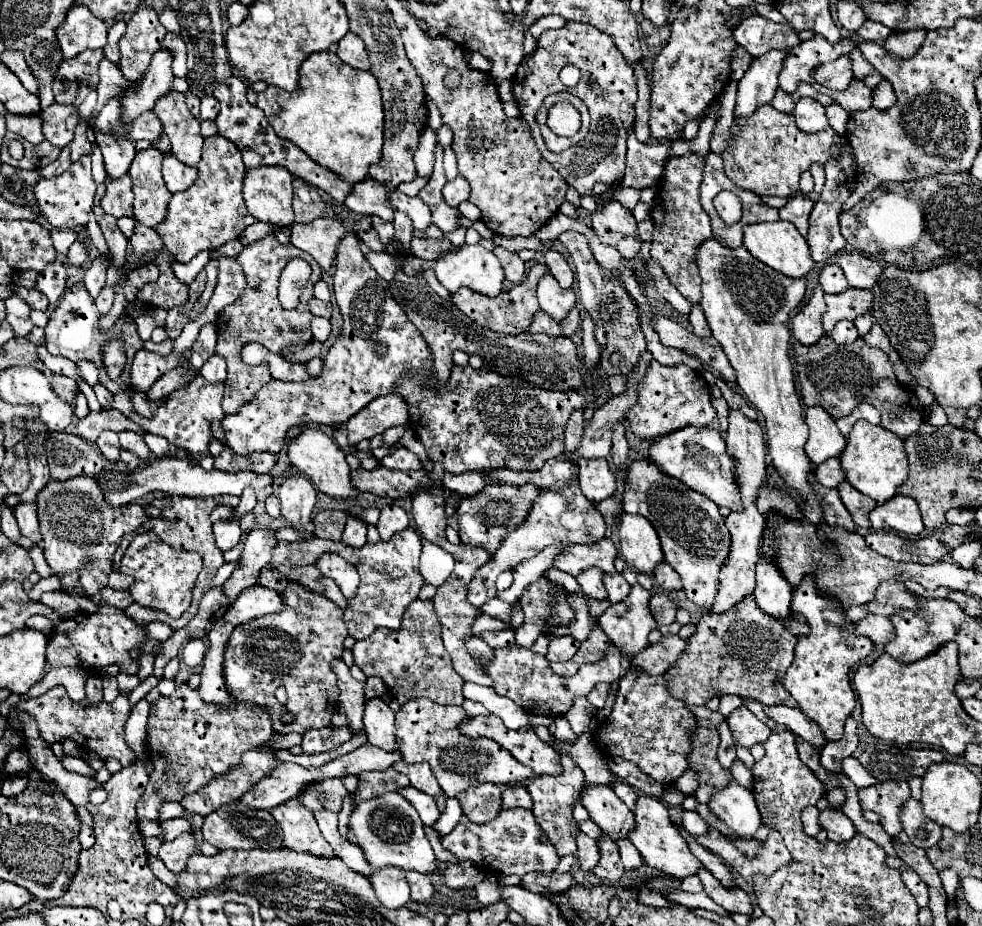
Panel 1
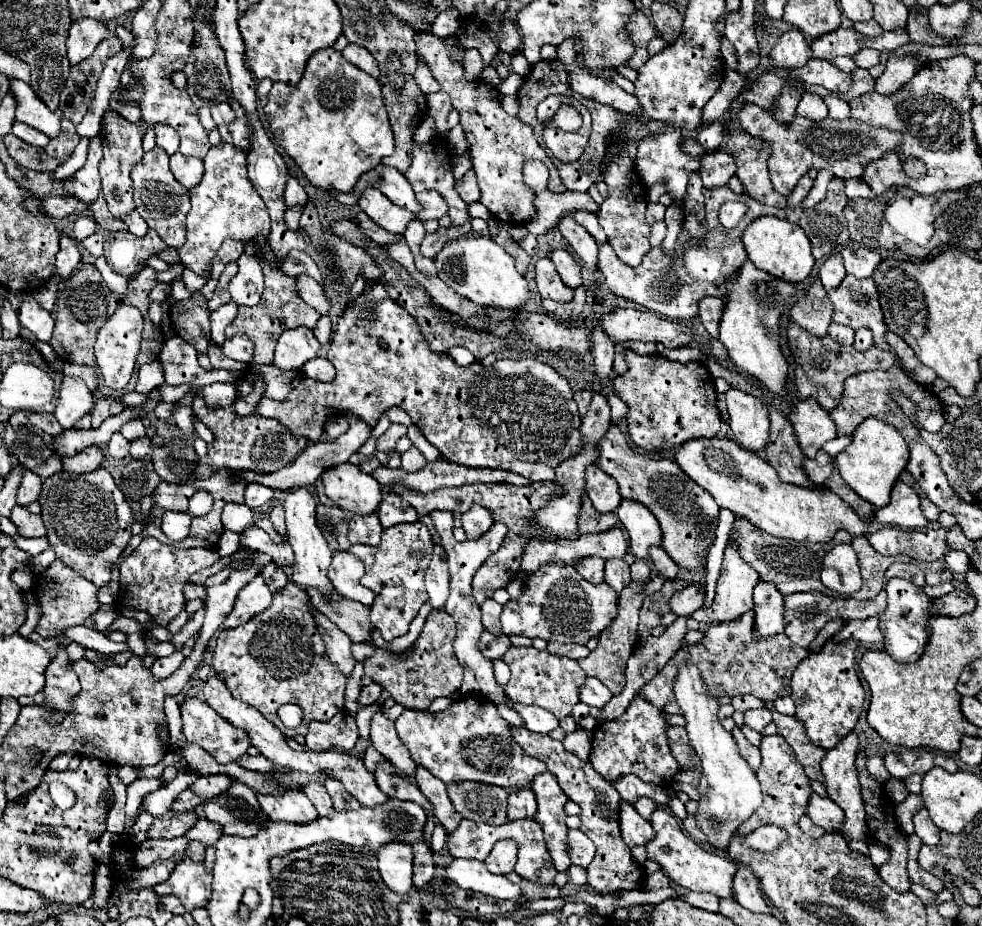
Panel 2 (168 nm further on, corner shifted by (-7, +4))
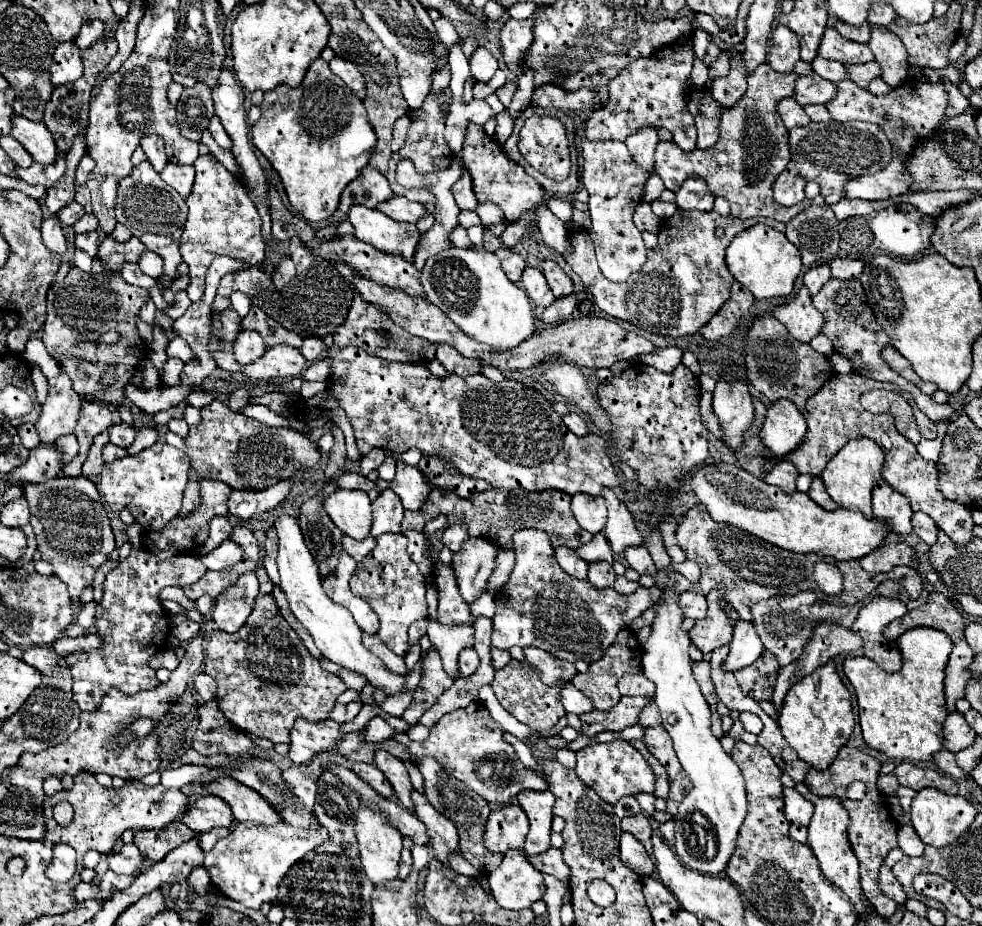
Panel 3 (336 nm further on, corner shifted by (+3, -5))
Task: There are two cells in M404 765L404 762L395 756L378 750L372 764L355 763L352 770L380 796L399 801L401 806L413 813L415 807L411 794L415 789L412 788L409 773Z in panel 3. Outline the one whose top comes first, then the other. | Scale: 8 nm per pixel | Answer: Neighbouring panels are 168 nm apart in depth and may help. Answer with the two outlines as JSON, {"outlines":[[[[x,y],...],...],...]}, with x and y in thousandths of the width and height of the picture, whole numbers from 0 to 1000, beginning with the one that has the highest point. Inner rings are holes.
{"outlines":[[[[385,810],[382,812],[380,824],[383,829],[391,835],[395,844],[399,848],[401,864],[406,865],[408,870],[421,878],[423,871],[419,857],[423,852],[420,851],[421,848],[411,823],[391,810]]],[[[362,824],[360,827],[358,827],[358,832],[369,843],[375,846],[375,849],[387,857],[387,860],[393,863],[401,863],[399,848],[397,848],[391,835],[389,835],[386,829],[383,829],[381,824]]]]}

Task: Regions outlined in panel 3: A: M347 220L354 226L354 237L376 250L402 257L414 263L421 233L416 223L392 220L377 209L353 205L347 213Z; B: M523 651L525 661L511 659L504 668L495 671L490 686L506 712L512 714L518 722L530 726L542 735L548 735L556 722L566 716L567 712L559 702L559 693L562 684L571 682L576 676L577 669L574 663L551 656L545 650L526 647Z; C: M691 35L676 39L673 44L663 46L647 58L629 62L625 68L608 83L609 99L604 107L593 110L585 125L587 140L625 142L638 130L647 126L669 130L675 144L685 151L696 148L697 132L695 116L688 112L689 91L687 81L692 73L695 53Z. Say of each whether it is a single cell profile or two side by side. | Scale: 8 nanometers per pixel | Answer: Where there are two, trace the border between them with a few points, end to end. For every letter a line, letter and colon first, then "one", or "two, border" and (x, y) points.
A: one
B: two, border (525, 661), (535, 670), (542, 682), (552, 685), (561, 684)
C: one

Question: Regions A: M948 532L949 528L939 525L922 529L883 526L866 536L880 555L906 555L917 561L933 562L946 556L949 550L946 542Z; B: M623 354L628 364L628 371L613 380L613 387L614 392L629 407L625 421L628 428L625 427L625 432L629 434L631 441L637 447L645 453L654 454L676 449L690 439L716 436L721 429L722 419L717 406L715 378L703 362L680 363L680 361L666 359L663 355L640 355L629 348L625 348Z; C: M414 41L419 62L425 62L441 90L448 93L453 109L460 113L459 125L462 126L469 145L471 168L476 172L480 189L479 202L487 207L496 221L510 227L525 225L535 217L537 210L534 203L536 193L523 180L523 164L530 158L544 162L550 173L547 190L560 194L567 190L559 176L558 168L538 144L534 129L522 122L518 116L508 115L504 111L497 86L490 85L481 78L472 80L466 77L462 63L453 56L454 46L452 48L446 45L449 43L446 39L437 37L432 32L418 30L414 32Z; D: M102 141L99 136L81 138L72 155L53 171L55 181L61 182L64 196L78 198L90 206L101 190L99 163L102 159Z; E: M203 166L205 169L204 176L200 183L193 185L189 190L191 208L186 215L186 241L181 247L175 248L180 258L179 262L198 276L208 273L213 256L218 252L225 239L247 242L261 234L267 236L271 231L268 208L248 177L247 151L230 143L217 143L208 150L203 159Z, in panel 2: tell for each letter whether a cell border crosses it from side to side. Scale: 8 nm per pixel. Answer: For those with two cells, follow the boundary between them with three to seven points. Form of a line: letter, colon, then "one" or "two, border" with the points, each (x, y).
A: one
B: one
C: one
D: two, border (90, 140), (83, 165), (61, 181)
E: one

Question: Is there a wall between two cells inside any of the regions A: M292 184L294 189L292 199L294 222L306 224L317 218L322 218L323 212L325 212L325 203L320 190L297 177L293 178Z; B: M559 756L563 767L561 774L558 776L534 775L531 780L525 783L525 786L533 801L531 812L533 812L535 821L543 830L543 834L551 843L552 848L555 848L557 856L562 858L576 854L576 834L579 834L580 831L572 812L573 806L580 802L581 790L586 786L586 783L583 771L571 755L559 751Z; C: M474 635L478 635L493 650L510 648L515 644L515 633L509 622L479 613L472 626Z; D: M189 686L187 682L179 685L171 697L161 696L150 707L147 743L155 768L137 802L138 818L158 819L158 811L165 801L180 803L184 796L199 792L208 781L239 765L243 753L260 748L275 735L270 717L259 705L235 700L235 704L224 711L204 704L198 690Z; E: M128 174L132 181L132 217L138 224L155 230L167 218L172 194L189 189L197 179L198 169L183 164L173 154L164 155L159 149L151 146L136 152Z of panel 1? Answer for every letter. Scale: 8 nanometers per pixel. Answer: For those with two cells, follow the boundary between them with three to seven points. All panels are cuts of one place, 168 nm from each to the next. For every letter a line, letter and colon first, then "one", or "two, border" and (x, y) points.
A: one
B: one
C: two, border (512, 629), (485, 630), (477, 634)
D: one
E: two, border (164, 155), (161, 162), (161, 175), (166, 189), (171, 194)

